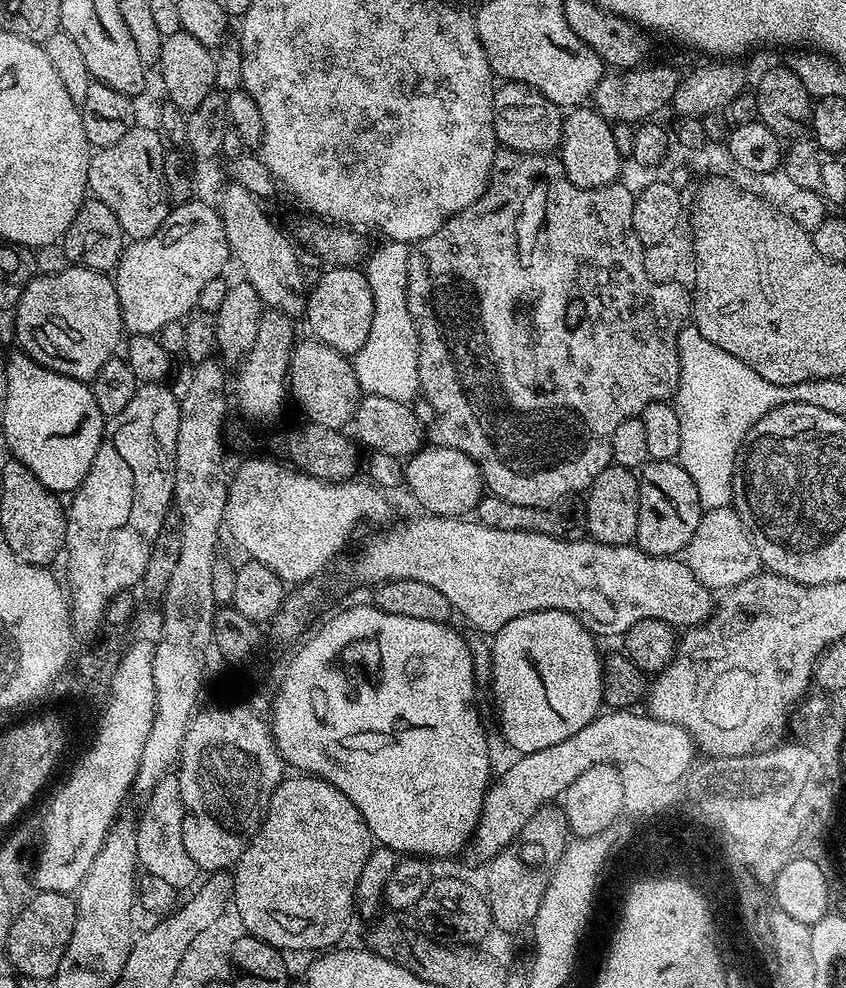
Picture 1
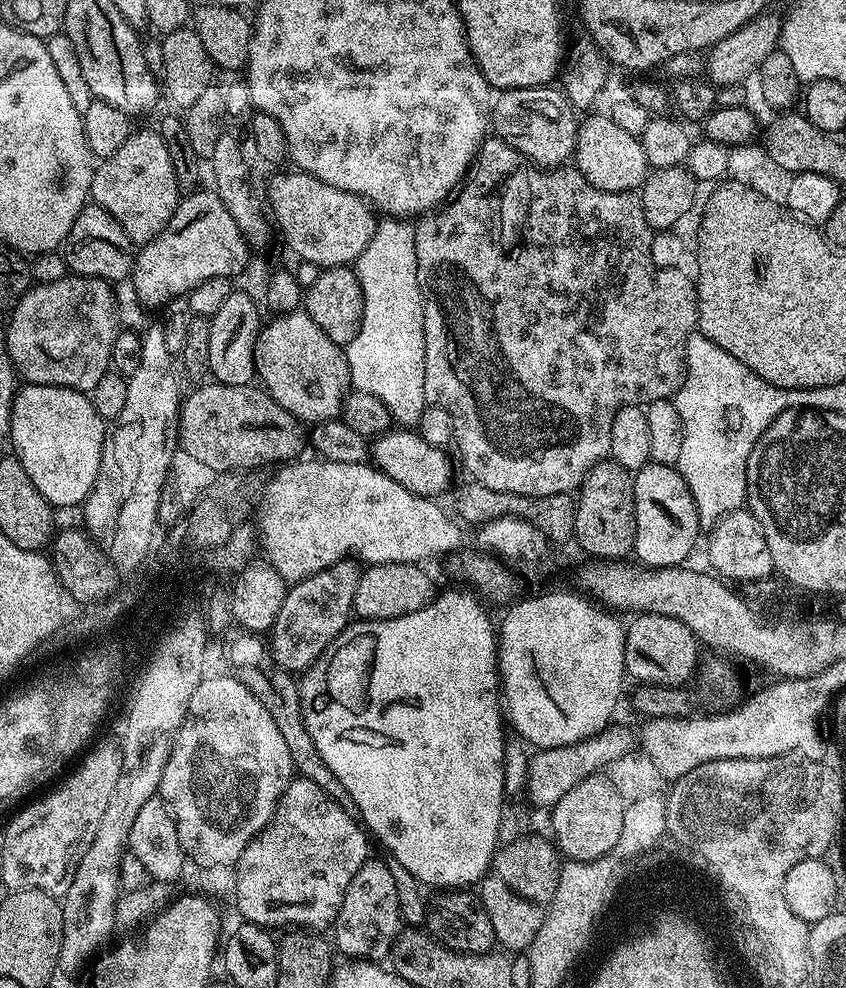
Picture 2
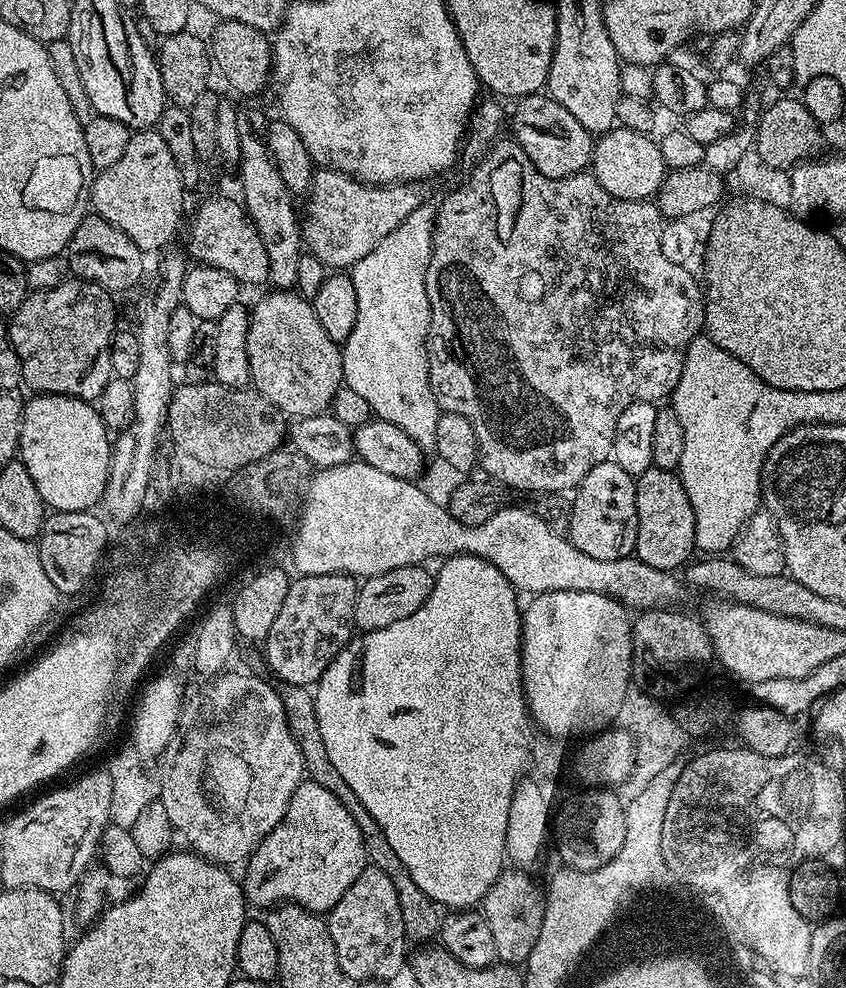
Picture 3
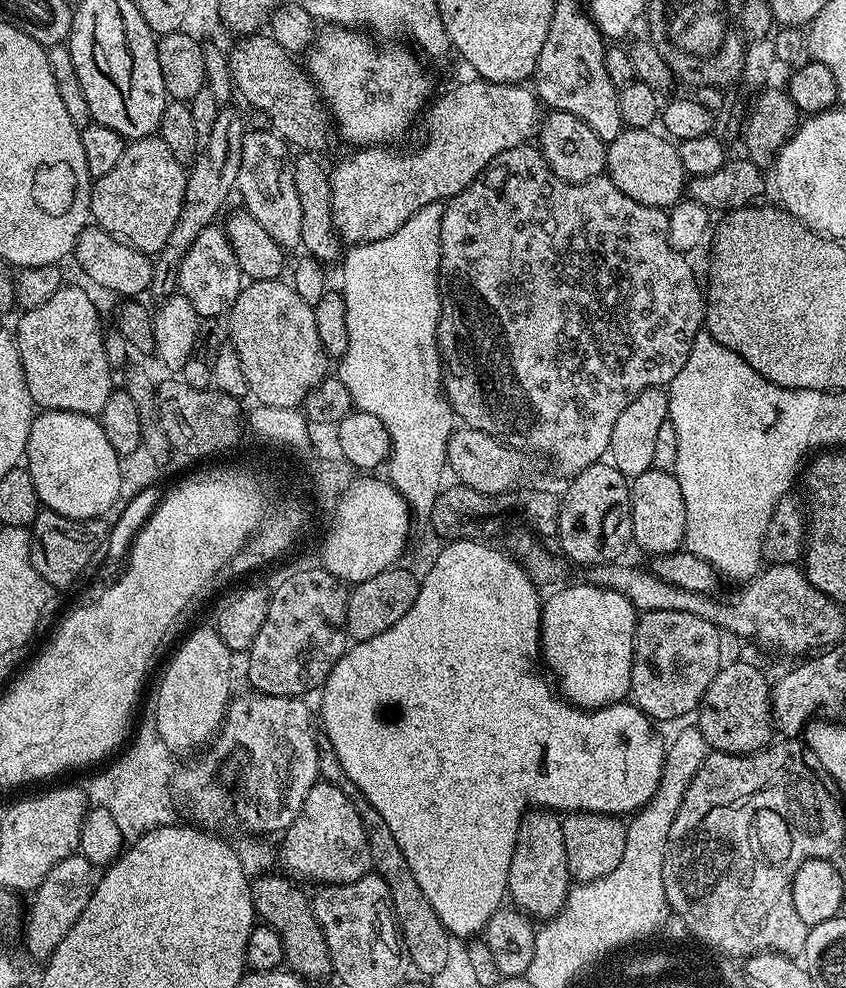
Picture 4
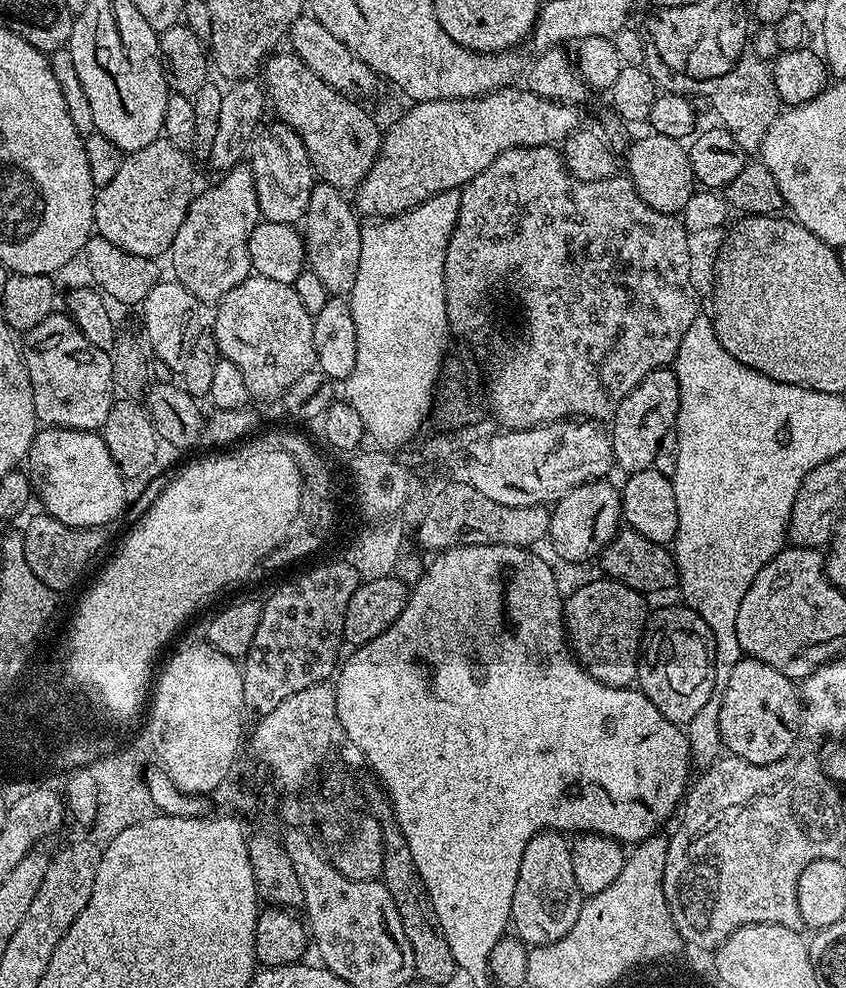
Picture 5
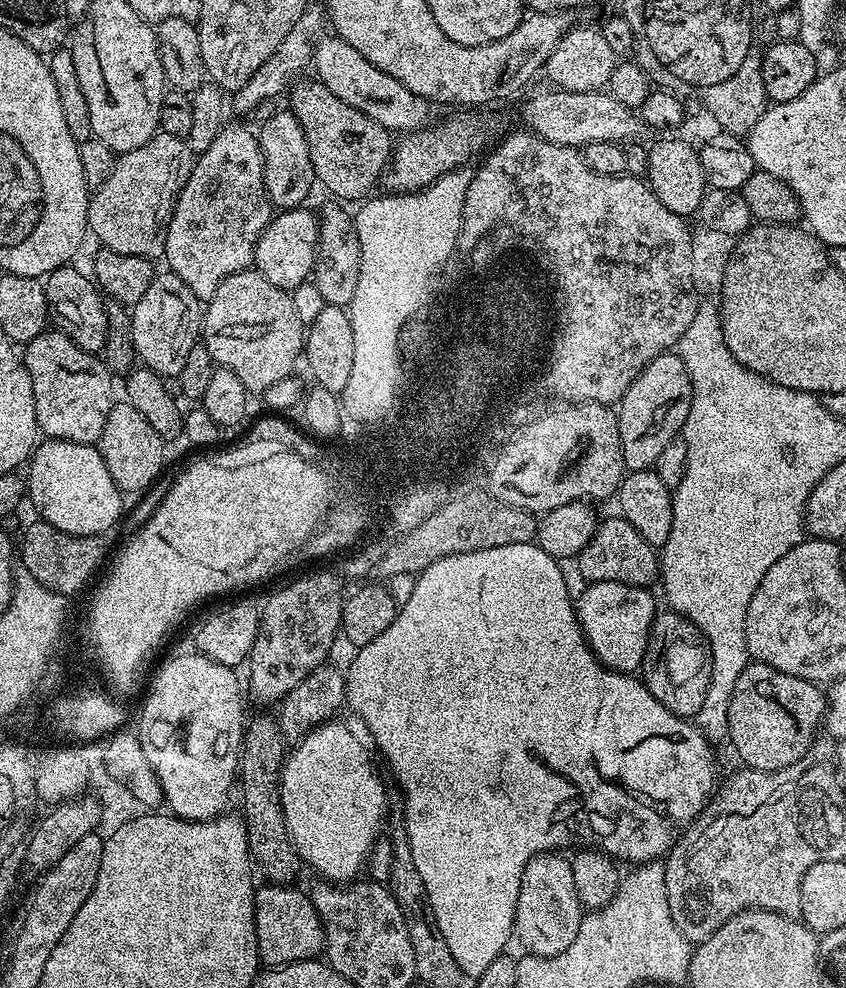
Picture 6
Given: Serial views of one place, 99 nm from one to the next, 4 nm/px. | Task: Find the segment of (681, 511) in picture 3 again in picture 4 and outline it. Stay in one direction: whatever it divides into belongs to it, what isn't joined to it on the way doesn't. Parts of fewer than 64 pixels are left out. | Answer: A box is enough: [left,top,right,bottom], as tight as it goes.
[630,468,686,557]

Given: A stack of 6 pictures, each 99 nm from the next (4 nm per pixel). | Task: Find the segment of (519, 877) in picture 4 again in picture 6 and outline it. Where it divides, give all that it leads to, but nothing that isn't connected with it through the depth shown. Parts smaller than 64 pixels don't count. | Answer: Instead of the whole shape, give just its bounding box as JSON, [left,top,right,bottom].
[514,851,582,956]

